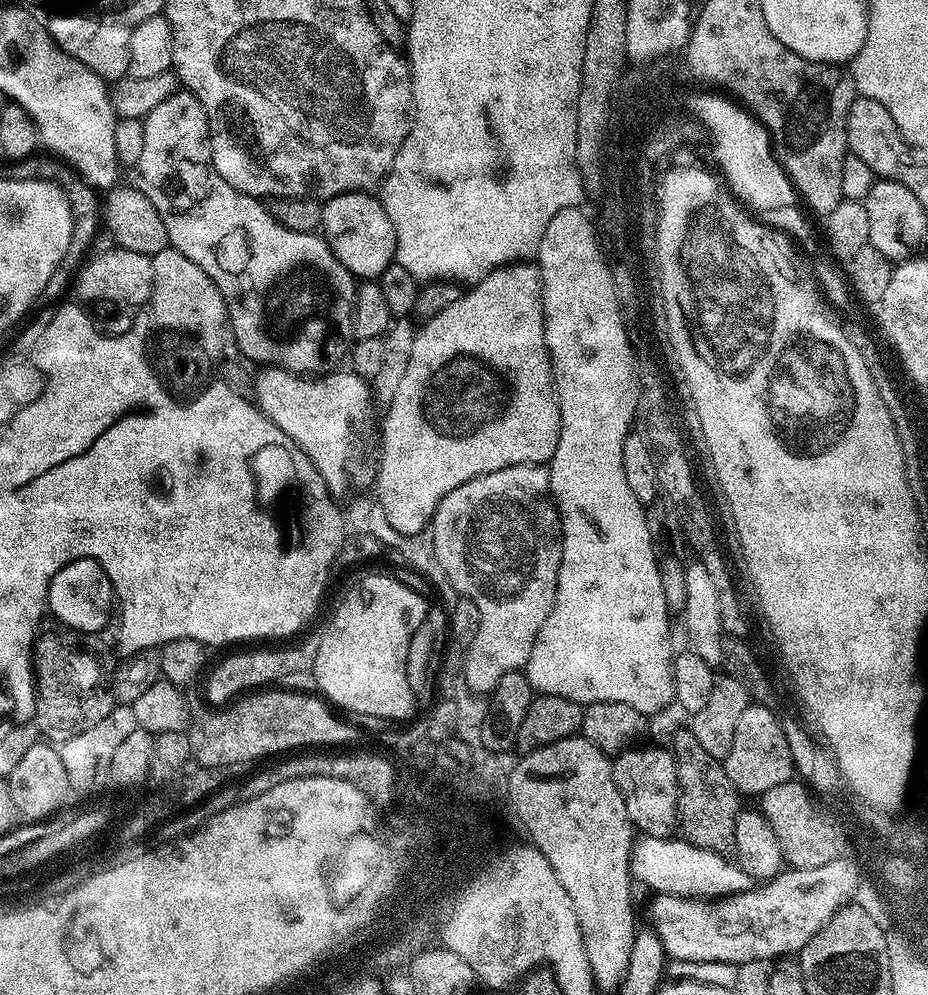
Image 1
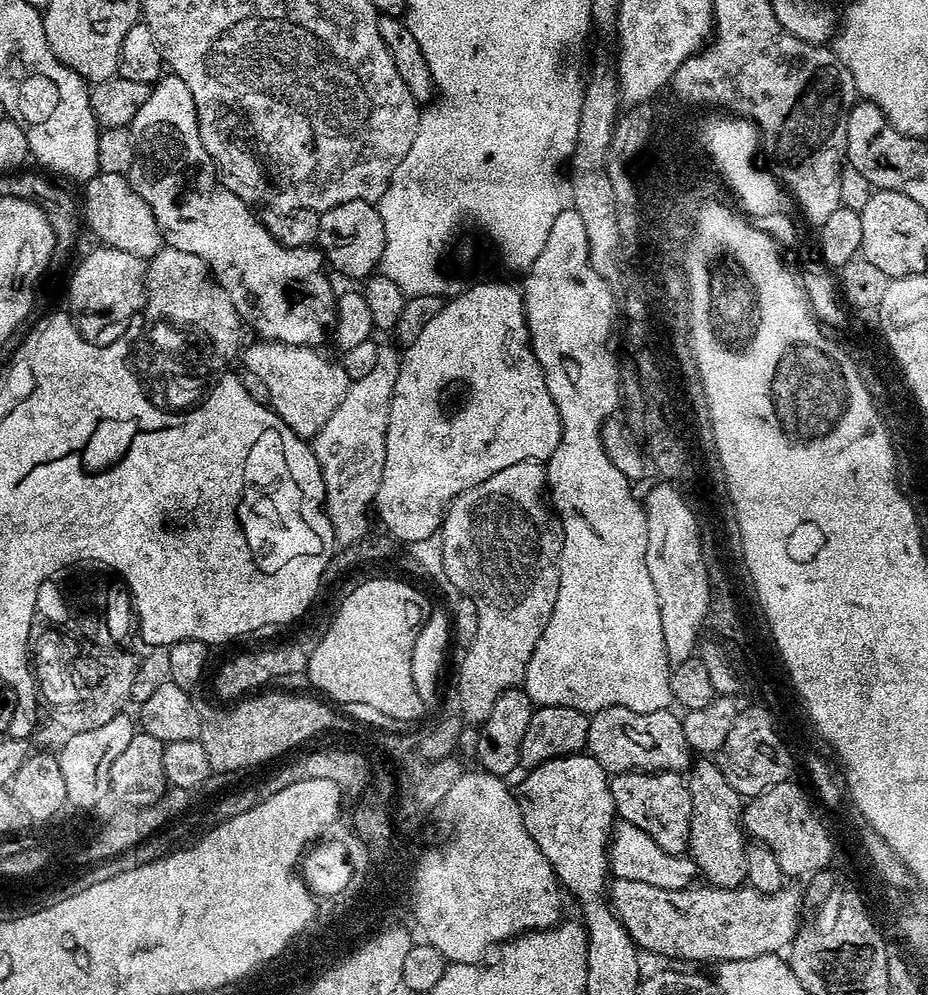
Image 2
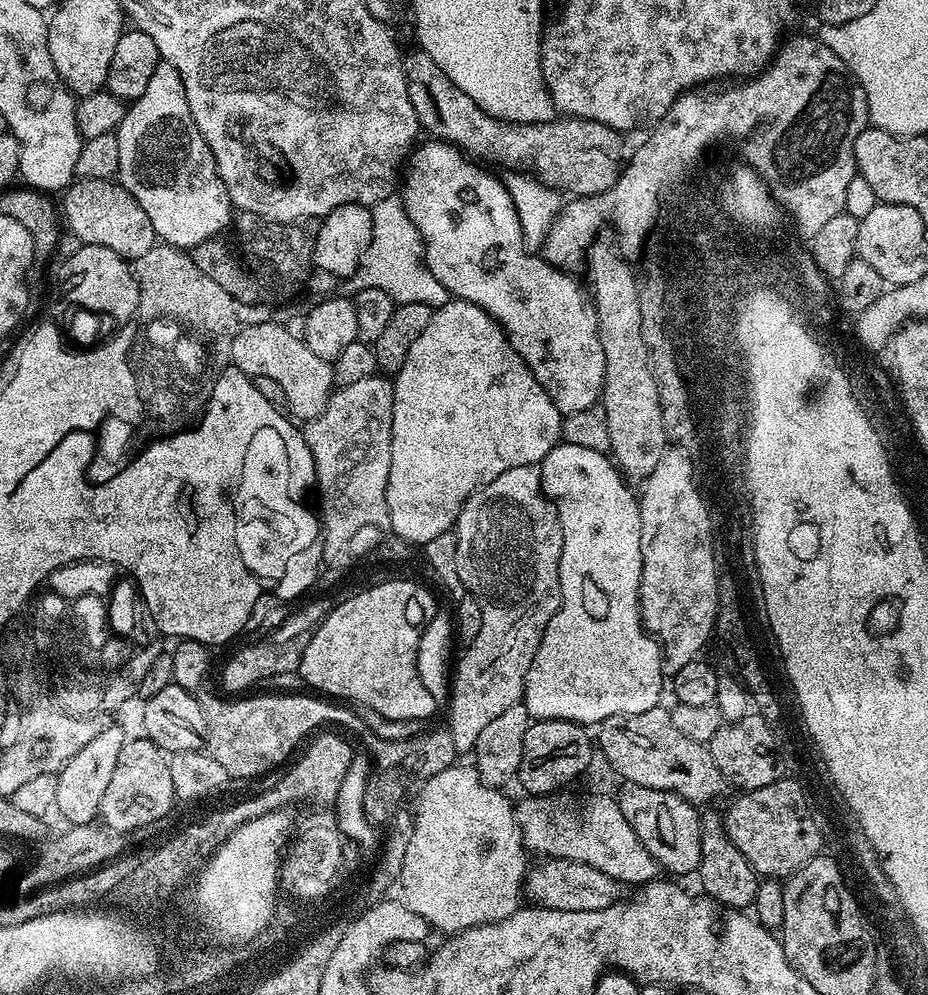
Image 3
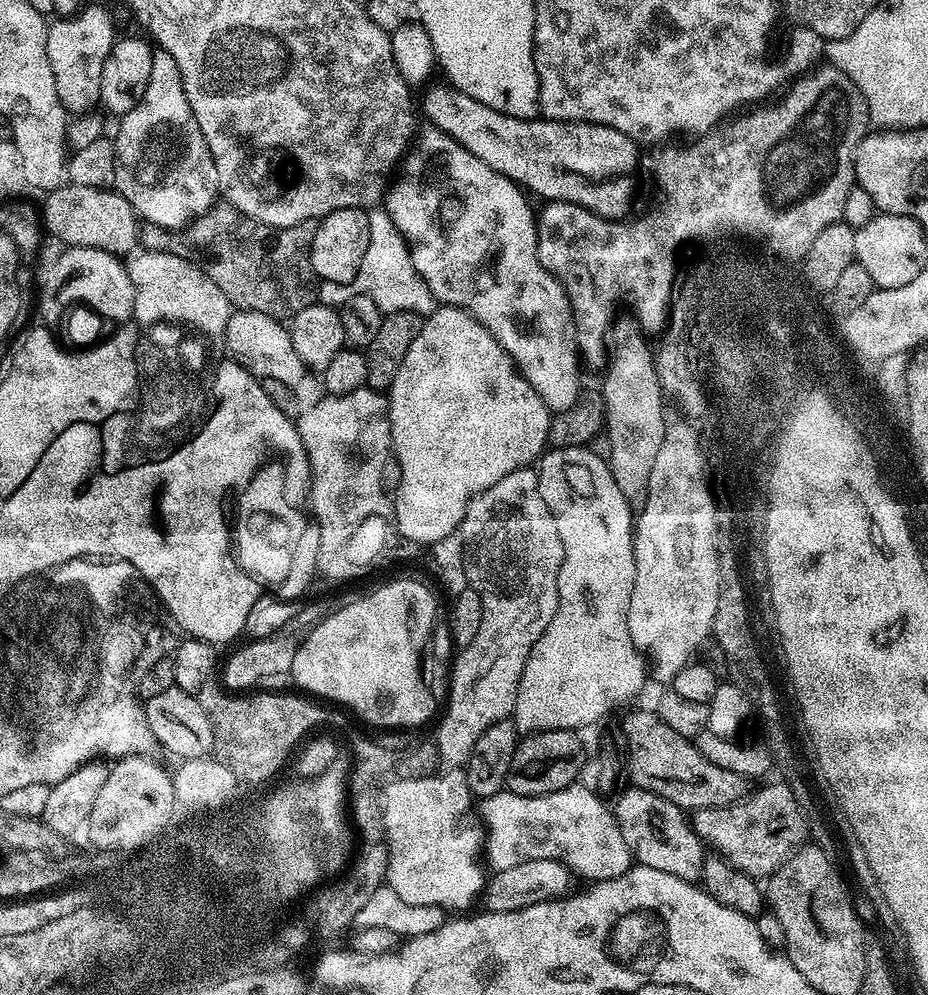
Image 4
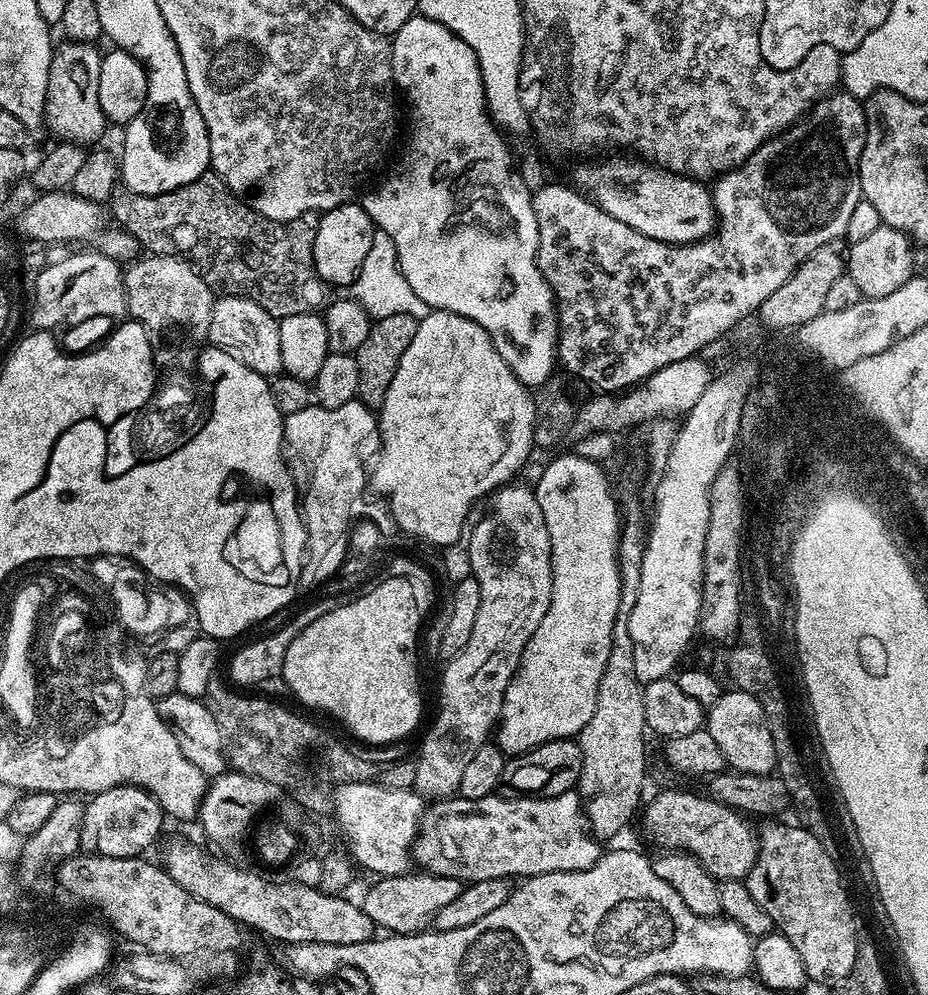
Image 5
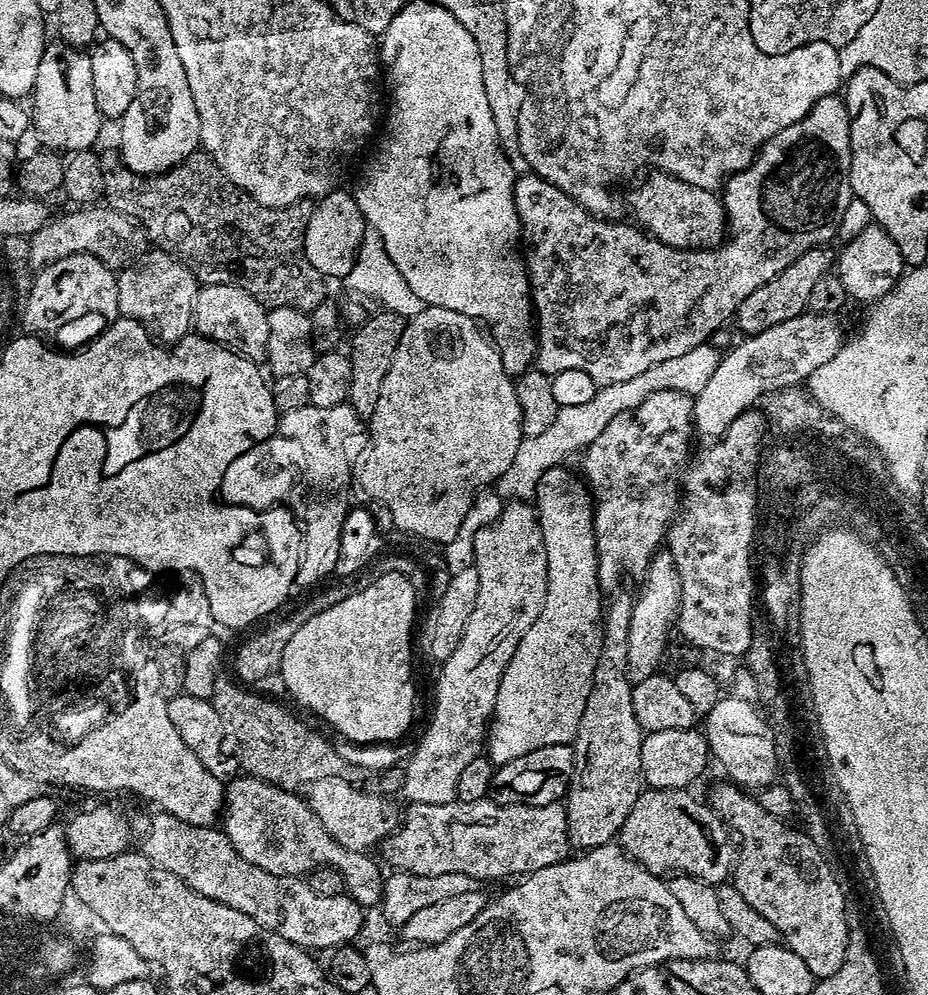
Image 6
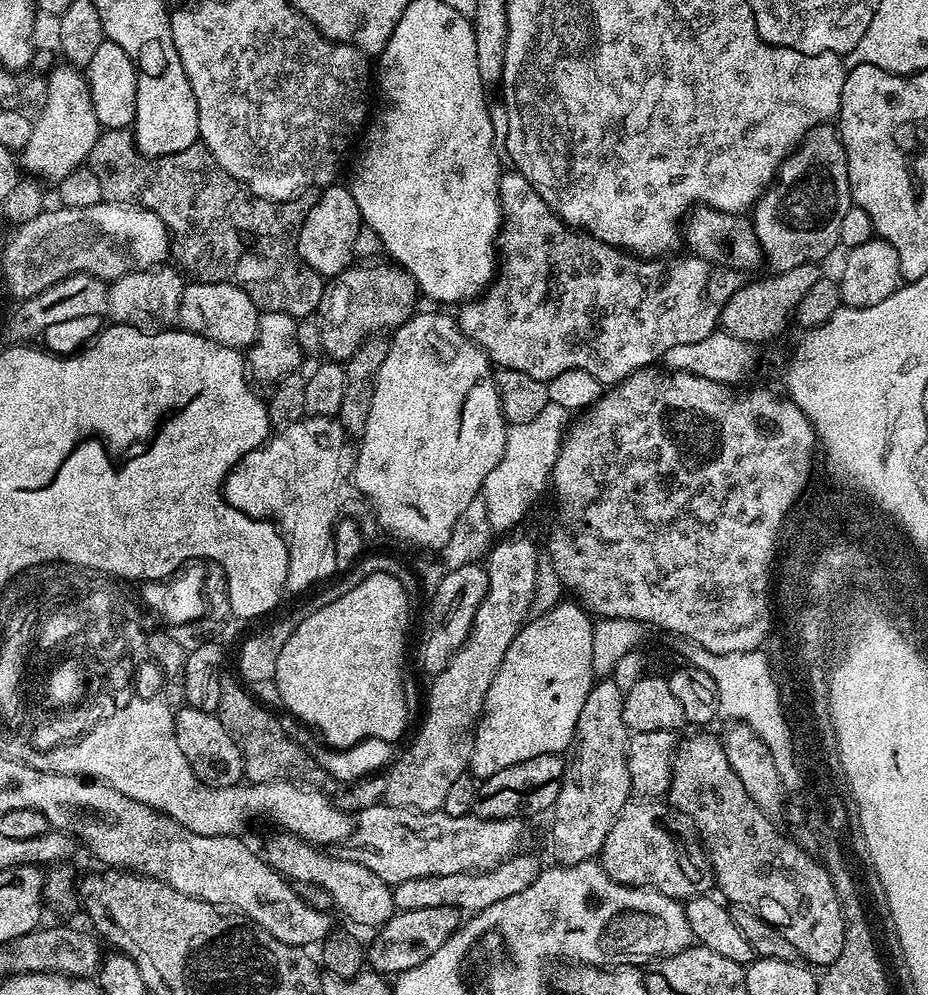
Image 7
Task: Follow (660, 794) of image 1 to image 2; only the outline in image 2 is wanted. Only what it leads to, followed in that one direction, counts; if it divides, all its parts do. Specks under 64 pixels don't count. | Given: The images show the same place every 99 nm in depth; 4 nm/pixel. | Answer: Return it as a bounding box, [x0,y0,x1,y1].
[609,772,690,854]

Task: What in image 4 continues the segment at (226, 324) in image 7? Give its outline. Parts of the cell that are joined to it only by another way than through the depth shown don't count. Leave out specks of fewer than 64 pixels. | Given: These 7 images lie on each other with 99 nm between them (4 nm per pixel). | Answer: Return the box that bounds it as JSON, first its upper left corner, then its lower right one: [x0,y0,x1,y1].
[222,308,306,385]

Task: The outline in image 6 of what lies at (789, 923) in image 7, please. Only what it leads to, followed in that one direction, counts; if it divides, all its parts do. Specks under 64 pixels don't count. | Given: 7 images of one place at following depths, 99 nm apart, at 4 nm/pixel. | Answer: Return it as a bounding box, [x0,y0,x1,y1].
[710,782,845,976]

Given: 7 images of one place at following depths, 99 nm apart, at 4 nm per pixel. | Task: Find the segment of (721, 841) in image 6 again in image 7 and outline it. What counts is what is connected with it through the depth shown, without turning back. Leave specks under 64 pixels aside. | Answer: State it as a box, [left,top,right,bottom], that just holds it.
[598,798,716,902]

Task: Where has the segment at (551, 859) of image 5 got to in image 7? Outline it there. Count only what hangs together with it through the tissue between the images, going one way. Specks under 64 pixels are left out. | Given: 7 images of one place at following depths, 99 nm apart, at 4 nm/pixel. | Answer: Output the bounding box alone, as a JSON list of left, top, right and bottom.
[342,802,524,886]

